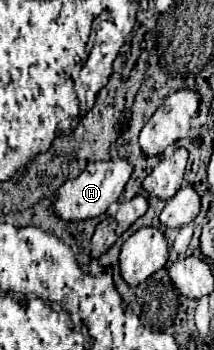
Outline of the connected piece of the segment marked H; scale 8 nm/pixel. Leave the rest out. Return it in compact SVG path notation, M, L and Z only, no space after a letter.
M112 157L108 161L96 161L90 163L76 179L66 181L60 189L58 195L52 203L52 209L66 221L82 221L82 219L92 219L98 217L102 213L106 213L106 209L118 201L118 197L122 195L128 179L132 177L134 165L128 159L122 157Z

